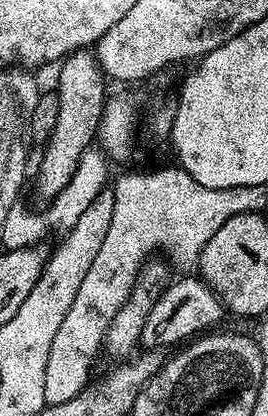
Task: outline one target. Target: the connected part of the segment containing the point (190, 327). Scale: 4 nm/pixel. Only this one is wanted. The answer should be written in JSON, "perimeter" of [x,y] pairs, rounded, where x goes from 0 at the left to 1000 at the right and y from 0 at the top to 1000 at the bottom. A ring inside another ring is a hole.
{"perimeter":[[[743,666],[675,671],[634,678],[604,700],[549,772],[534,776],[522,832],[541,839],[646,839],[687,827],[716,810],[780,800],[825,764],[843,764],[847,750],[825,736],[817,714]],[[631,834],[631,837],[623,837]]]}

